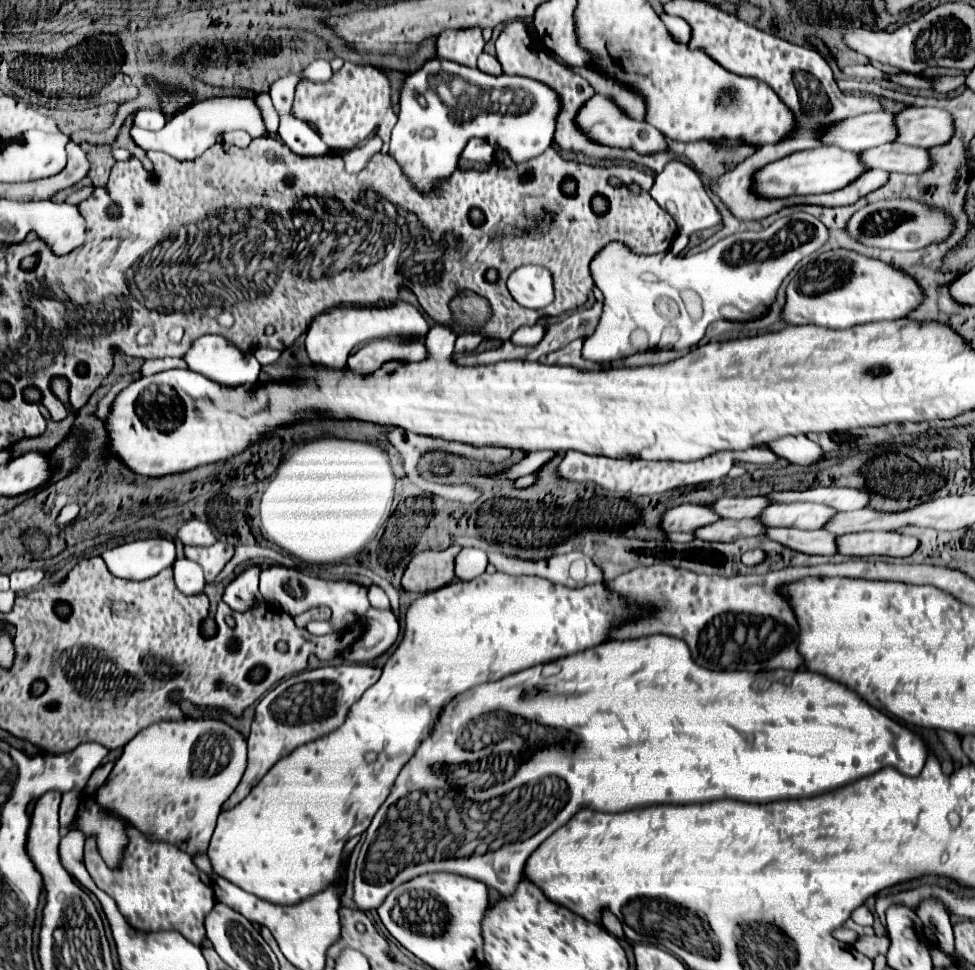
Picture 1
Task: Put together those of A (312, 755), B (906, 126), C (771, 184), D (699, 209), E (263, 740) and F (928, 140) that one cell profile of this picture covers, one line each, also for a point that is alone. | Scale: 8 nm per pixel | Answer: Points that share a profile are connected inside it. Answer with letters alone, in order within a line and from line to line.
A
B F
C
D
E

